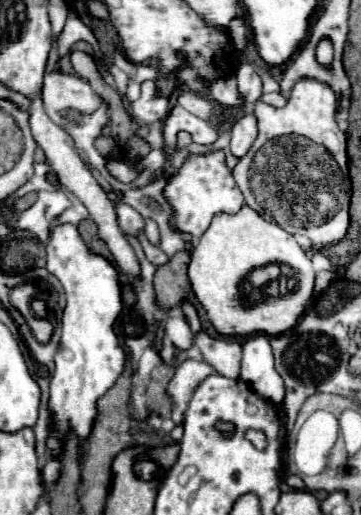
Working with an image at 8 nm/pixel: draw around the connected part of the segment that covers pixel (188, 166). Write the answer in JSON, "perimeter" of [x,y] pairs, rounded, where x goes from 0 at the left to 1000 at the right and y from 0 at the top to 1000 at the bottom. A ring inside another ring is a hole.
{"perimeter":[[[587,291],[571,299],[526,299],[493,330],[460,330],[460,361],[449,381],[476,404],[471,439],[493,450],[521,450],[537,462],[560,458],[587,419],[604,412],[659,412],[676,400],[676,381],[648,353],[643,330],[626,318],[626,299],[615,291]]]}

